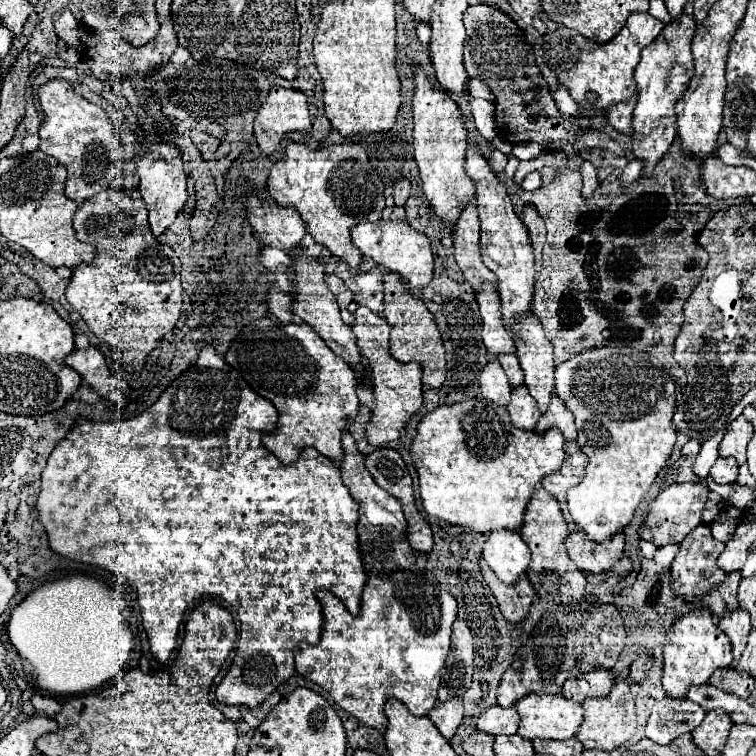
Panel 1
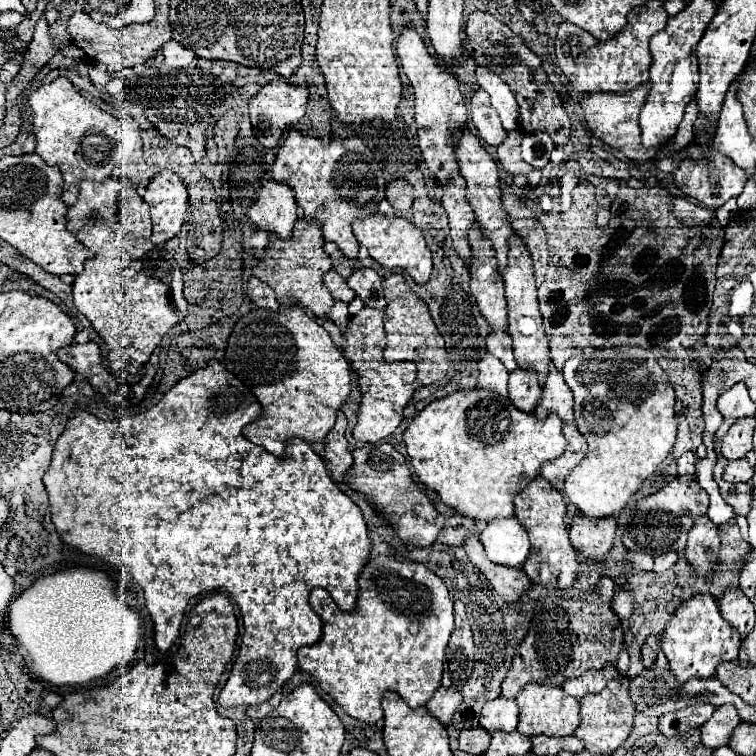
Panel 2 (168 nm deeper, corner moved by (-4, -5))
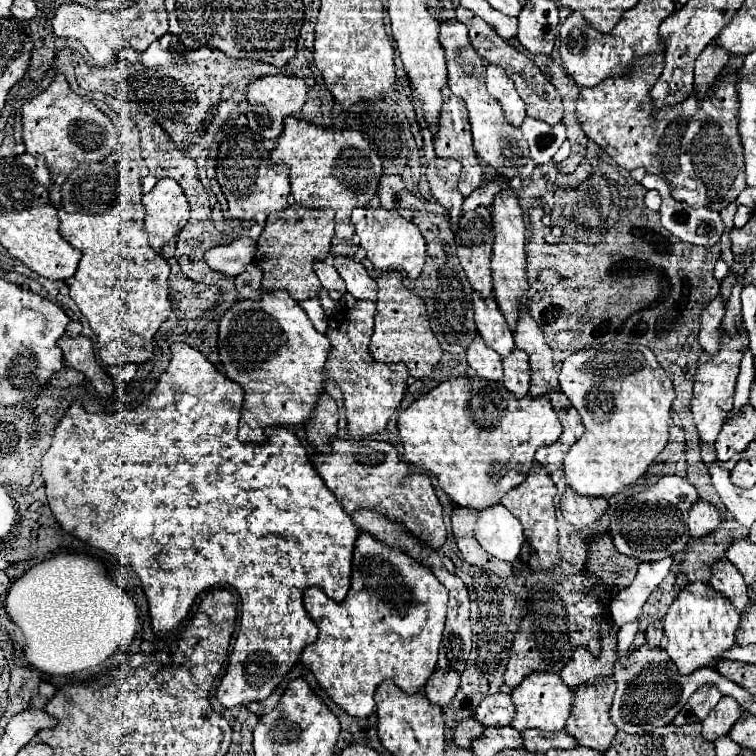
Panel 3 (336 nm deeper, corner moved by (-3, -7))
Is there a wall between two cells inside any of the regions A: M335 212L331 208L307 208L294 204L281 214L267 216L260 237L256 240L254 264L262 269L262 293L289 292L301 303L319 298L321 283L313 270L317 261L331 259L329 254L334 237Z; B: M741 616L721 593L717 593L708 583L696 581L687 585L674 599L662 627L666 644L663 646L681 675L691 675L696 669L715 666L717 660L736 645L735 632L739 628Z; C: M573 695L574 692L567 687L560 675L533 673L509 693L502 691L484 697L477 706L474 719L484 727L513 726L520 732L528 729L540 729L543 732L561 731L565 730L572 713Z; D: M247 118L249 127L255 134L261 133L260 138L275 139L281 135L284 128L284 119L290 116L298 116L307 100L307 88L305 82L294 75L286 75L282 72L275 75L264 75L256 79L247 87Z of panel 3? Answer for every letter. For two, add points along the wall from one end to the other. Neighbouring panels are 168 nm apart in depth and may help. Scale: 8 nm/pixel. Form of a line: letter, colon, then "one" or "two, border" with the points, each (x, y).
A: one
B: one
C: two, border (510, 692), (509, 694), (514, 704), (514, 717), (510, 723), (511, 725)
D: one

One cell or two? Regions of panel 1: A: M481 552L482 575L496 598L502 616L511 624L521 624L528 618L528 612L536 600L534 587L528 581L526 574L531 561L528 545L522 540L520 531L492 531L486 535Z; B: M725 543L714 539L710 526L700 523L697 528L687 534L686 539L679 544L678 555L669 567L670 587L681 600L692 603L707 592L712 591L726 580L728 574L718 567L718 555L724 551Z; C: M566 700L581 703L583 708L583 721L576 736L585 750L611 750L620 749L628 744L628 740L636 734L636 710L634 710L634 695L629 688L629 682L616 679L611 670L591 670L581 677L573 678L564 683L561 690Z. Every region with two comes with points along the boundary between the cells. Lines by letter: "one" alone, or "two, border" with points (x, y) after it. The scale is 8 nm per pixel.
A: two, border (482, 560), (506, 584), (511, 585), (519, 578), (527, 577)
B: one
C: two, border (616, 679), (607, 694), (587, 697), (581, 703)

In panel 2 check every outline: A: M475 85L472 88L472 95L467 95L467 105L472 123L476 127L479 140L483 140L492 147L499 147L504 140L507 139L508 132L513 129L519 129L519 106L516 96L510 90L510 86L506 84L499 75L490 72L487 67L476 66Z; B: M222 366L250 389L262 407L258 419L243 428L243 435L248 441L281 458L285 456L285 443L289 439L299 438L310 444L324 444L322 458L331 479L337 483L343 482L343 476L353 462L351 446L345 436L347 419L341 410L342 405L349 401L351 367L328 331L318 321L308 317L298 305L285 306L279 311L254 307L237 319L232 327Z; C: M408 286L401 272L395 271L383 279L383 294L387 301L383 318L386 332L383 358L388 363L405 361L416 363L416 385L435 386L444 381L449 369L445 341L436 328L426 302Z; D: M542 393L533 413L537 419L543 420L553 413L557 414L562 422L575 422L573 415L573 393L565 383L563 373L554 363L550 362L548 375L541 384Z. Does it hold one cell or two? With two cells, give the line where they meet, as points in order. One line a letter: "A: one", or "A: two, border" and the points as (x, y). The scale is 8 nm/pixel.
A: two, border (476, 87), (480, 87), (489, 97), (491, 105), (498, 114), (501, 125), (507, 132)
B: two, border (340, 409), (336, 414), (333, 425), (323, 439), (323, 443)
C: one
D: one

